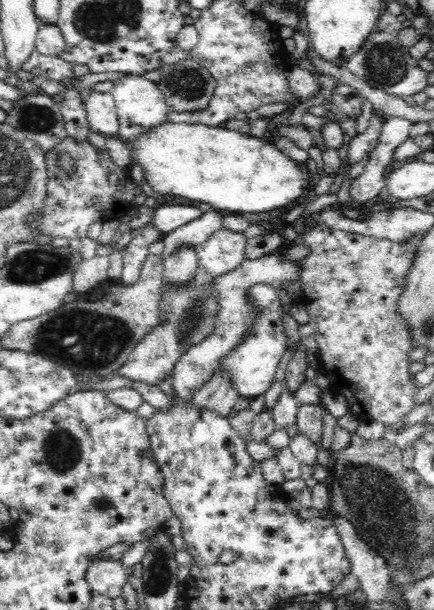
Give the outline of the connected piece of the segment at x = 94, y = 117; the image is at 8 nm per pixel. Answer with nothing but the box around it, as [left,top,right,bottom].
[84,92,120,137]

